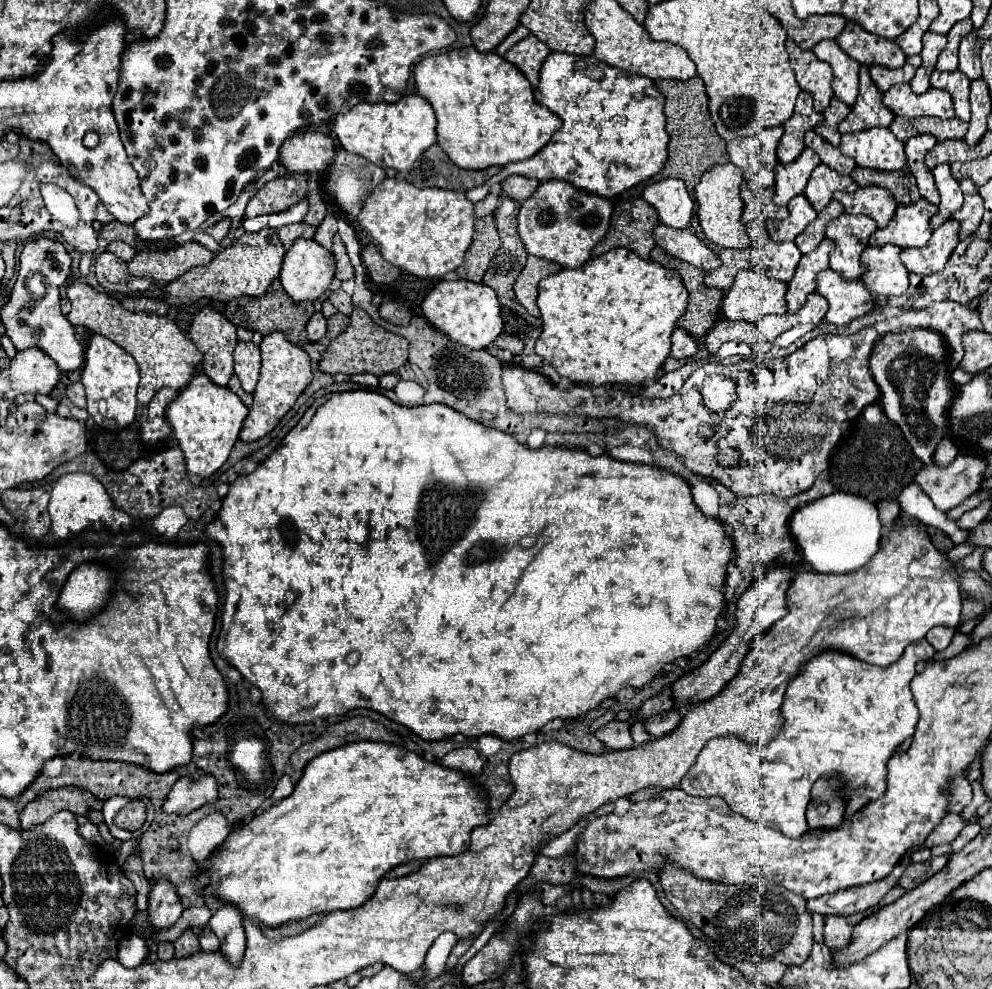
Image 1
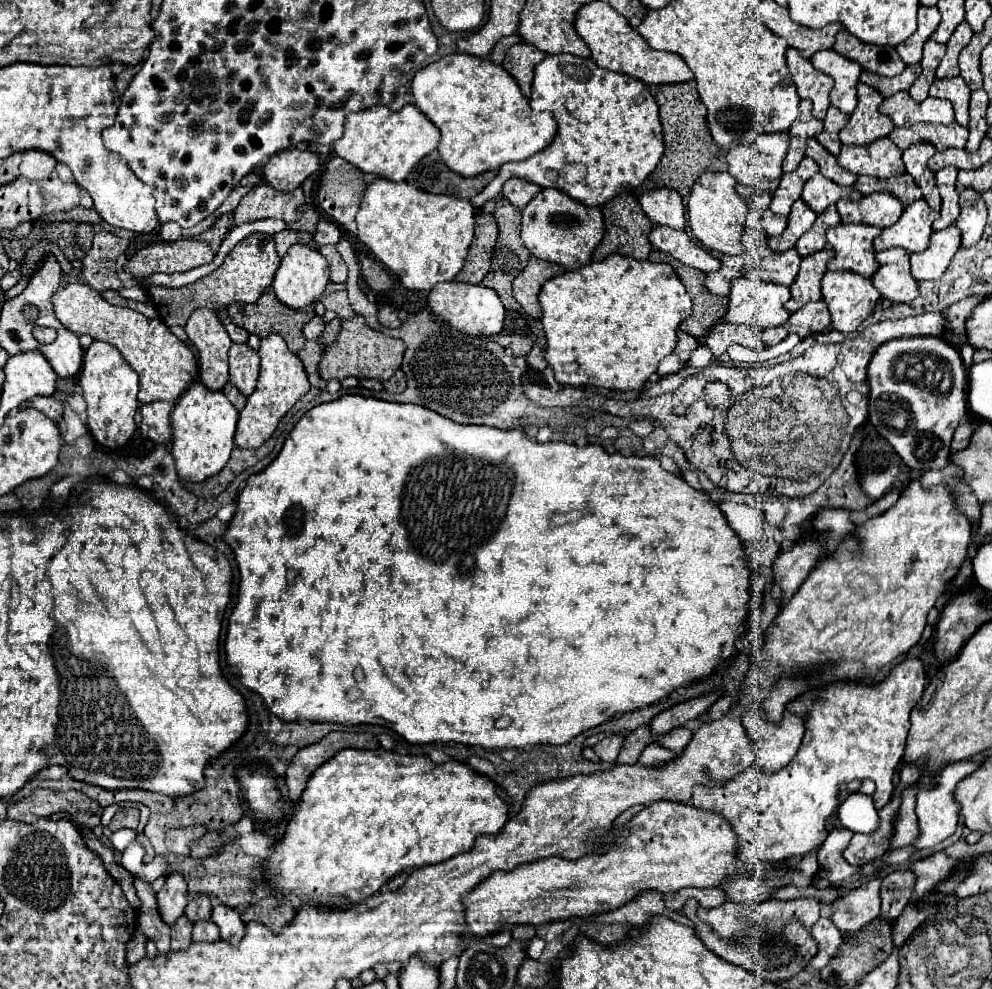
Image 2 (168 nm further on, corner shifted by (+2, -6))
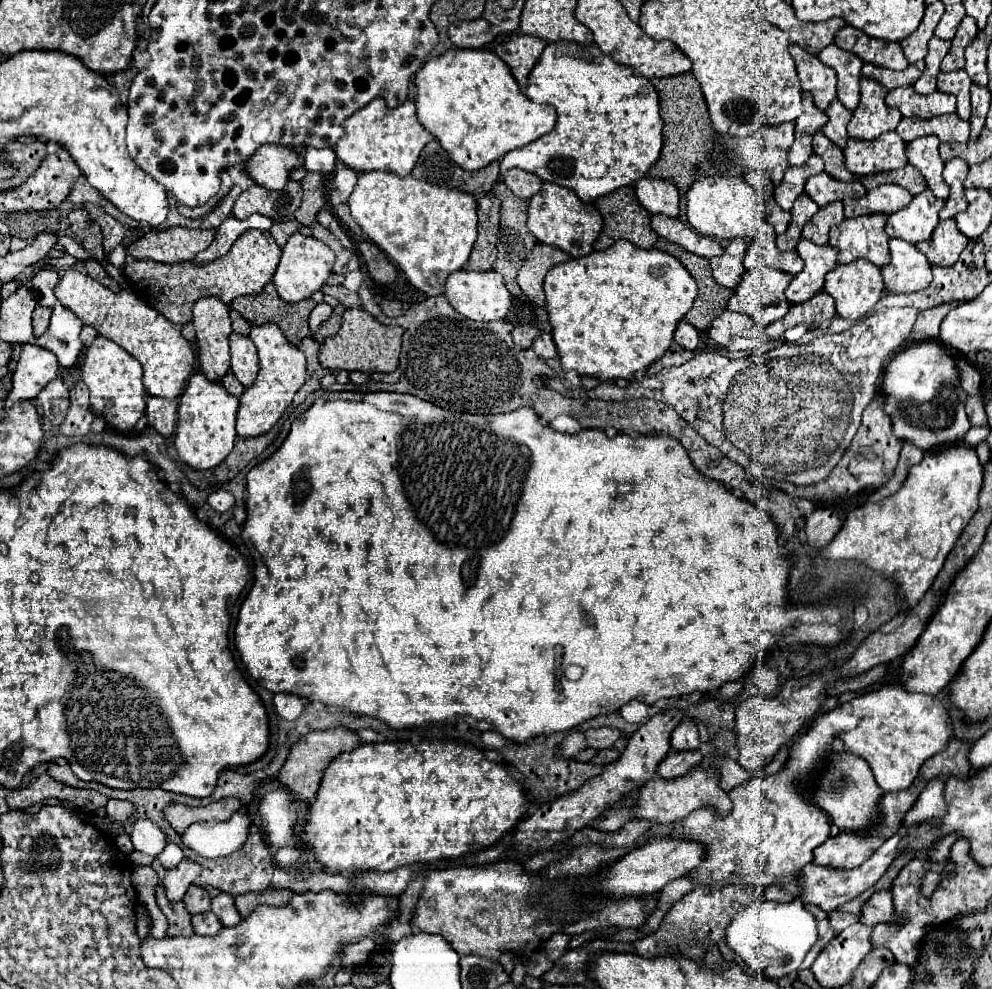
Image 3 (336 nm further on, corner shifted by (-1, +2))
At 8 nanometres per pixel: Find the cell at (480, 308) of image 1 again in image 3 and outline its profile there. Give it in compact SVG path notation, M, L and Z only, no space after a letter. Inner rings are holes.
M459 270L449 274L445 282L445 296L457 312L461 312L465 318L471 318L471 320L483 320L483 322L501 320L507 316L511 308L511 294L503 284L501 274L497 274L495 270L487 270L487 272Z

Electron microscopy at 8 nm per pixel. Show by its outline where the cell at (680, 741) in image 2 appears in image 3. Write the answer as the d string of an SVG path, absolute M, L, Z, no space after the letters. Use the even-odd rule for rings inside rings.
M683 720L671 734L673 750L697 750L699 744L699 730L693 720Z

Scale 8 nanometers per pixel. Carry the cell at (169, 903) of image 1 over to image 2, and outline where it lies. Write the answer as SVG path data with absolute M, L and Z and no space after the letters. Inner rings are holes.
M170 874L166 876L164 888L156 894L158 898L158 910L160 918L172 926L182 914L188 904L188 892L186 892L186 880L182 874Z

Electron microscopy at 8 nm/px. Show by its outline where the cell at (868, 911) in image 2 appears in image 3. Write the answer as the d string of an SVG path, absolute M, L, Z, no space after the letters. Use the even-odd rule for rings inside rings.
M881 890L869 898L869 902L863 906L861 922L875 926L881 922L905 922L905 914L897 914L893 906L893 898L889 890Z

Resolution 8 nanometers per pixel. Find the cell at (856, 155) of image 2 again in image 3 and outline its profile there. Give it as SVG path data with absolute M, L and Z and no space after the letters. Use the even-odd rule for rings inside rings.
M885 132L875 140L849 138L845 154L845 168L855 176L869 176L875 172L889 172L907 164L905 142L897 132Z

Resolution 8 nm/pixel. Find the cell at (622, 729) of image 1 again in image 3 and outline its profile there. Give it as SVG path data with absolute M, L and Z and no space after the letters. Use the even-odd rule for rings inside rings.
M591 728L591 730L585 730L583 734L587 740L587 748L595 748L595 750L611 748L621 736L617 728Z

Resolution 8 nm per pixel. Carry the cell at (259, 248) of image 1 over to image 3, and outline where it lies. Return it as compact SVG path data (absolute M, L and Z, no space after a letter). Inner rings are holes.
M249 230L241 234L231 246L229 254L207 262L195 264L159 264L153 260L137 260L127 254L127 262L123 266L123 276L129 288L151 308L159 310L173 324L191 322L191 308L201 296L215 296L221 302L229 304L231 300L245 294L259 294L267 282L271 282L275 268L279 264L281 248L275 244L271 232L267 230Z

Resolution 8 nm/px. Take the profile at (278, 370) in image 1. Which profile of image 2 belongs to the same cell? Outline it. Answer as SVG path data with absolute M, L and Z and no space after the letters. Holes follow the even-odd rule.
M270 334L270 336L262 338L258 354L260 354L260 360L262 360L258 384L256 384L254 394L248 398L246 408L240 412L236 438L234 438L236 446L240 446L240 448L258 448L258 446L262 446L272 436L272 432L276 430L276 426L282 420L282 416L310 388L300 358L294 352L288 350L286 342L282 342L282 338L278 334Z

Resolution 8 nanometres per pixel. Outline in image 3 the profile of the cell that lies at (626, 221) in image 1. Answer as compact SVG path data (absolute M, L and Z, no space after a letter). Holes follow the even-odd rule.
M633 186L617 188L617 190L613 190L613 194L597 198L595 204L597 204L597 208L603 216L603 230L601 230L599 238L595 240L595 250L605 250L621 238L629 240L629 242L633 242L635 246L641 246L641 248L653 248L653 244L657 242L659 236L651 228L651 214L637 202Z

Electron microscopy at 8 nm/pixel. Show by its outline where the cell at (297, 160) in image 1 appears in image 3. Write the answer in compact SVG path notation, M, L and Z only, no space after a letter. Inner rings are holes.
M263 146L245 164L247 174L255 184L267 186L269 190L281 190L289 182L293 168L301 166L297 152L285 146Z

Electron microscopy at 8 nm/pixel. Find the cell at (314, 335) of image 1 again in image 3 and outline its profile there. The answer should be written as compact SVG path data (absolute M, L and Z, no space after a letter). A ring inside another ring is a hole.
M319 302L319 304L313 308L313 312L311 312L309 328L311 328L311 330L317 330L317 328L319 328L319 324L321 324L321 322L325 322L325 320L331 316L331 312L333 312L333 308L331 308L329 304Z

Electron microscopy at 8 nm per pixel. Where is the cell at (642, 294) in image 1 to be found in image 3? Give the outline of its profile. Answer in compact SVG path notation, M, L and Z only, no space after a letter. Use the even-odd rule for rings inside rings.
M617 240L603 252L591 252L577 260L567 260L549 270L543 280L547 312L553 328L553 340L559 350L563 370L575 370L599 380L631 380L639 370L659 360L673 342L673 332L691 310L697 296L697 284L687 268L671 254L657 248L643 250L629 240Z

